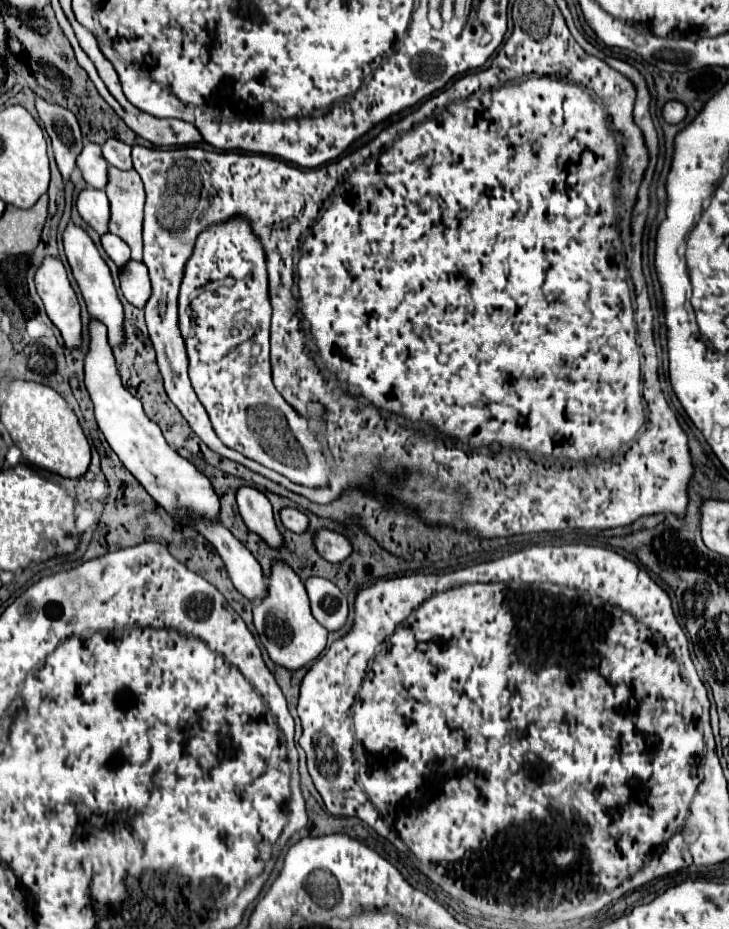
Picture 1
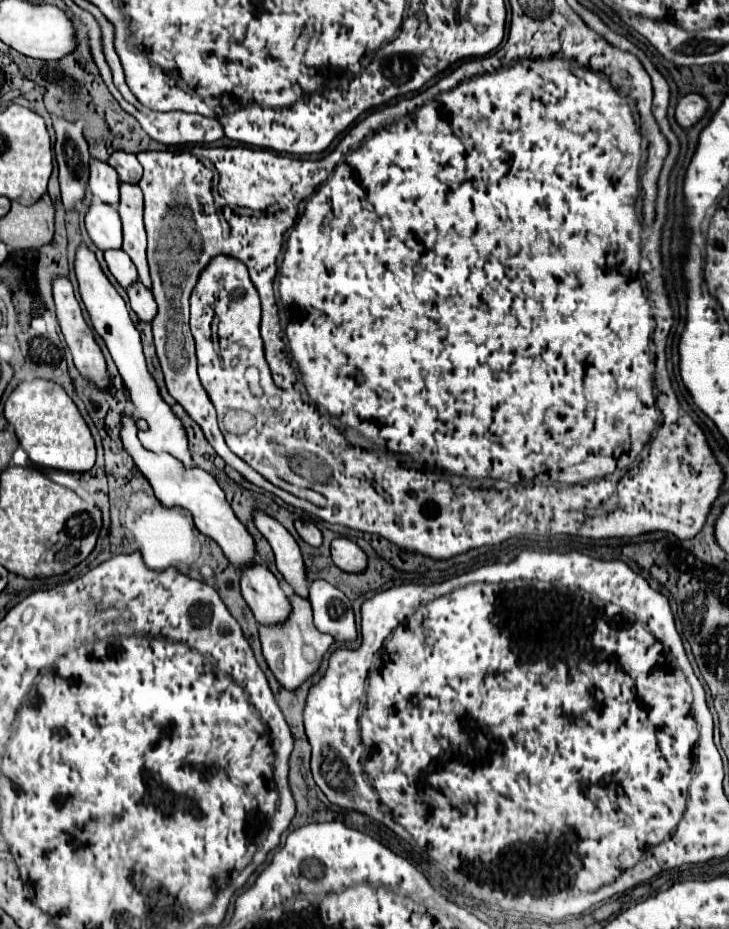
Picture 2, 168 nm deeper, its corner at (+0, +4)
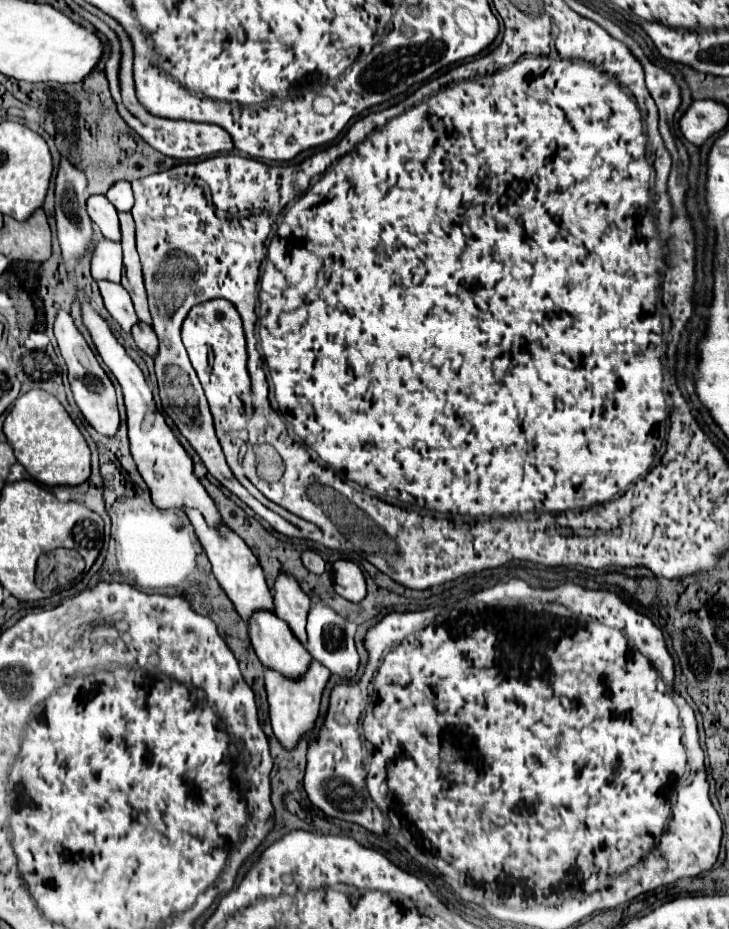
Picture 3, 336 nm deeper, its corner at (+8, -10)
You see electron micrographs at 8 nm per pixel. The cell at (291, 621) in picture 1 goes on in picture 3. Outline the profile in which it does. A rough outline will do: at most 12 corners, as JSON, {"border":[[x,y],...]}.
{"border":[[266,670],[272,732],[284,750],[314,730],[330,678]]}

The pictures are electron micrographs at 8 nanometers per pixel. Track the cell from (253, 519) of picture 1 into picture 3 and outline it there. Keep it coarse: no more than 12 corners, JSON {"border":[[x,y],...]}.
{"border":[[280,574],[274,584],[276,616],[306,644],[310,598]]}

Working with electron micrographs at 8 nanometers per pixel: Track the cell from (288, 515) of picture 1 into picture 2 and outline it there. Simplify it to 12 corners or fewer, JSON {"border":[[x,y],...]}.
{"border":[[294,522],[300,538],[310,546],[322,544],[322,534],[312,522]]}

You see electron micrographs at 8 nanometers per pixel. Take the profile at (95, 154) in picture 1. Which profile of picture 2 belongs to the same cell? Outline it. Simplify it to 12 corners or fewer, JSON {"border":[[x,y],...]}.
{"border":[[90,162],[88,186],[98,200],[118,204],[120,178],[112,166]]}

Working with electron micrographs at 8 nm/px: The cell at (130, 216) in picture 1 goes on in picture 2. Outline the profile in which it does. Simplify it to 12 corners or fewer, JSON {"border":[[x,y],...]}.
{"border":[[120,182],[122,250],[150,288],[142,190]]}

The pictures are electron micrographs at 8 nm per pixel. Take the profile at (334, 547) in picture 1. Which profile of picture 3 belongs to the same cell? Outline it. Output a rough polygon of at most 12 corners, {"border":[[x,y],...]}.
{"border":[[354,562],[334,564],[334,590],[354,604],[366,598],[366,580]]}

